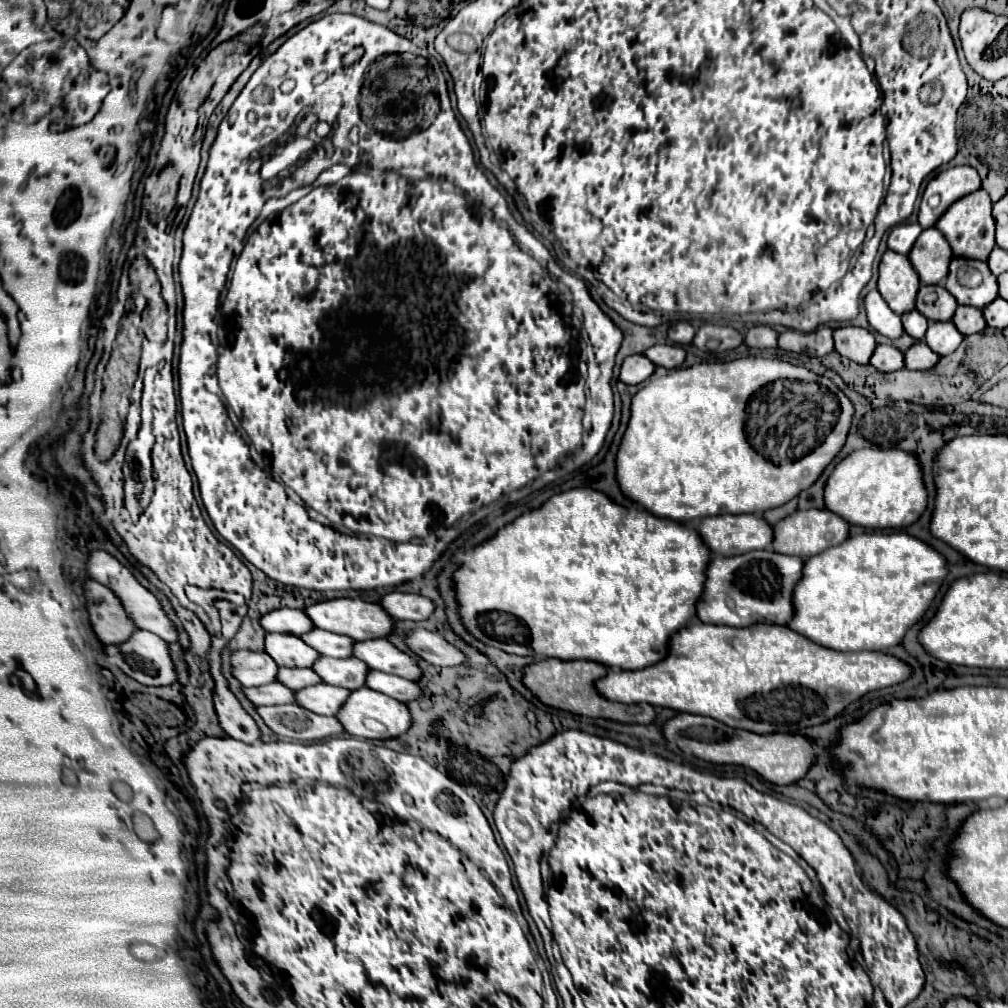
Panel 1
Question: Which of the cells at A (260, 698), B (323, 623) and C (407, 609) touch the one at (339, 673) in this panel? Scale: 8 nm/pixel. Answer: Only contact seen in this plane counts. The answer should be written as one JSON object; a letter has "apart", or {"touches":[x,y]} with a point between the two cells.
{"A":"apart","B":"apart","C":"apart"}

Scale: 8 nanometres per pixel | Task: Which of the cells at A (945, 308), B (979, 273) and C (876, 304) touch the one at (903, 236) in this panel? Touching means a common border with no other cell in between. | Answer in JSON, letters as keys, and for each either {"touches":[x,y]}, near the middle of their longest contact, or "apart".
{"A":"apart","B":"apart","C":"apart"}

